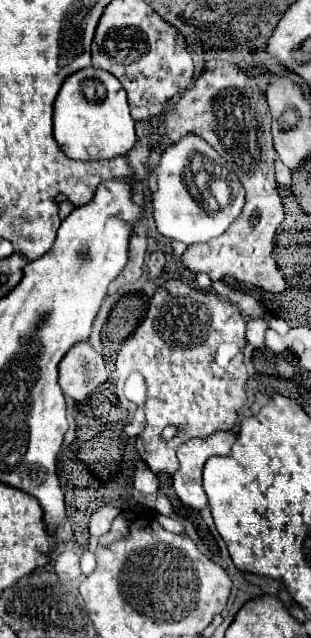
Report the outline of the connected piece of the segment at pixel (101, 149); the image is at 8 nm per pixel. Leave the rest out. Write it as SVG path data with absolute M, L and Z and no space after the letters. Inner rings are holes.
M84 67L66 77L54 101L53 135L66 157L76 161L100 161L126 155L134 147L136 133L120 81L96 67Z

